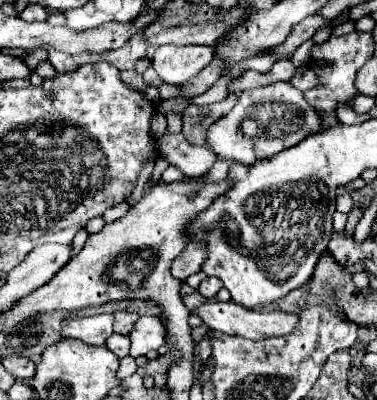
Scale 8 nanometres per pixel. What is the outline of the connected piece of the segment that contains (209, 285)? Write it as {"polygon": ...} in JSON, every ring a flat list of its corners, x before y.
{"polygon":[[205,278,201,284,199,284,199,294,201,296,205,296,205,298,213,298,217,292,219,292,219,288,221,288,223,284,221,284,221,280,217,280,217,278]]}

